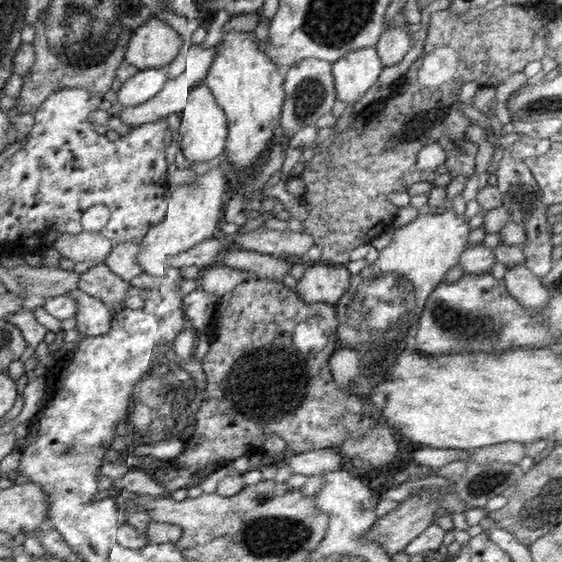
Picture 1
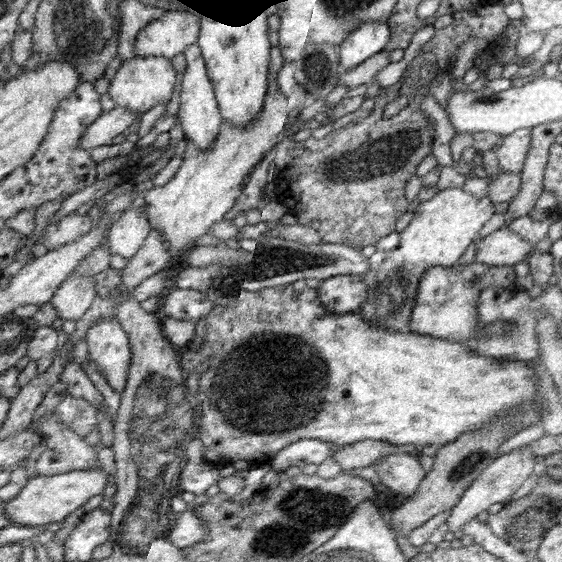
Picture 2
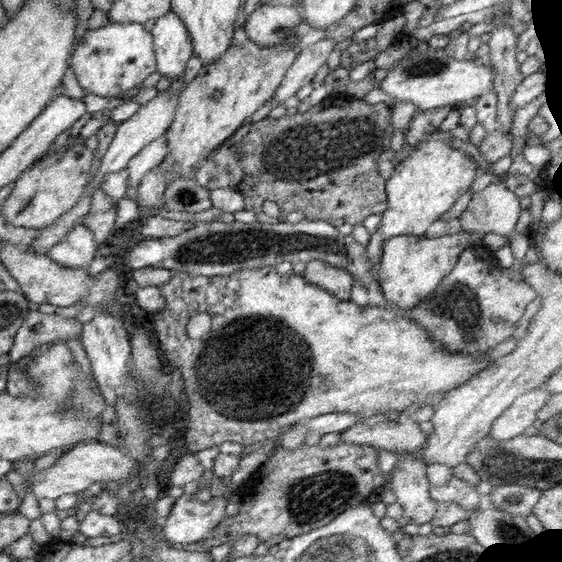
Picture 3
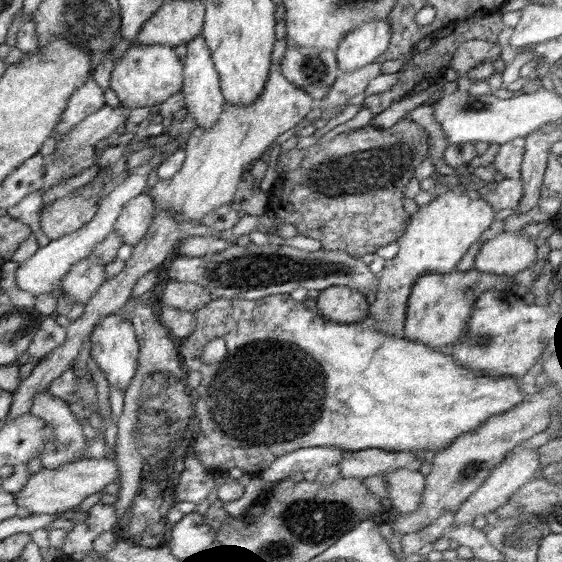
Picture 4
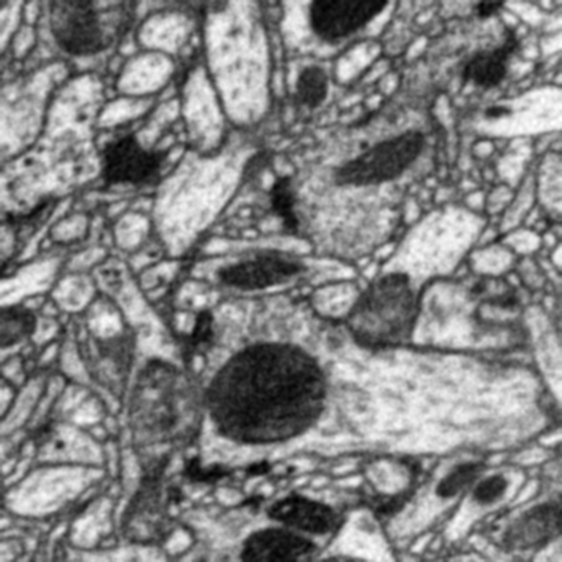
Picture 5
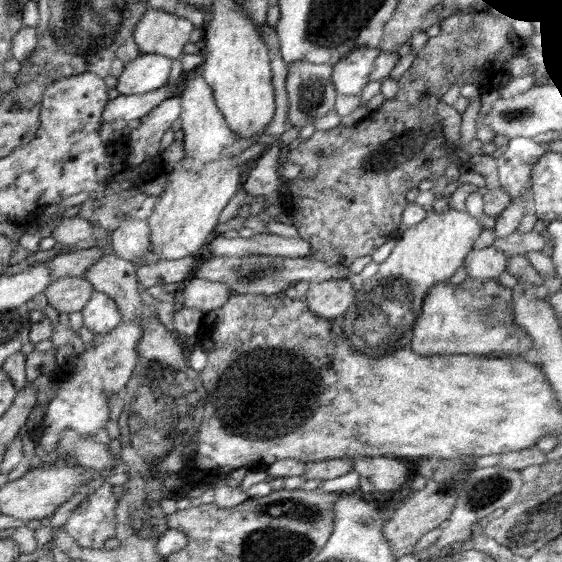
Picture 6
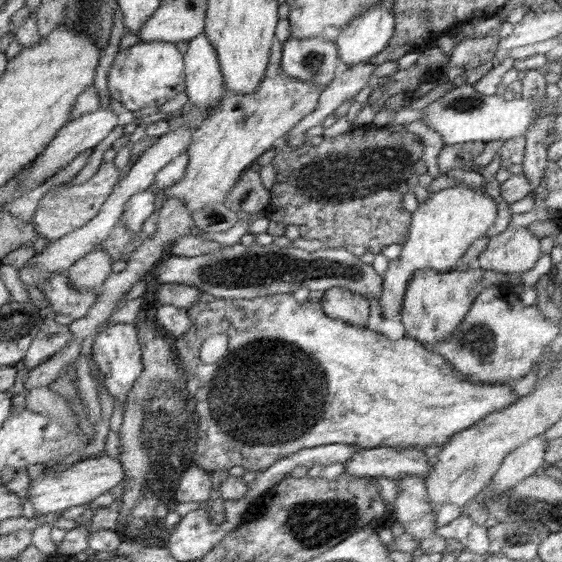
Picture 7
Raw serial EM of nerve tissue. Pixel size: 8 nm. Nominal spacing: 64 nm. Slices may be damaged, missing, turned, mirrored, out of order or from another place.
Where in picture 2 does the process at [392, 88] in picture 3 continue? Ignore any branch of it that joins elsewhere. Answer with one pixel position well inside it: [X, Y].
[472, 111]

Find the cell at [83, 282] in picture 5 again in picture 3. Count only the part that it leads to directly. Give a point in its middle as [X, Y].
[78, 248]

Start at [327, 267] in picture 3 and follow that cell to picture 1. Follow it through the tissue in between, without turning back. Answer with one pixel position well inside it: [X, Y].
[323, 282]

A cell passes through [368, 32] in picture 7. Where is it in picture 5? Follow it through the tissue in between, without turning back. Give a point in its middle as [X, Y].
[350, 66]

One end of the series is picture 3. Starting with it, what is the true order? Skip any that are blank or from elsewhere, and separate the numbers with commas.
3, 7, 4, 2, 5, 6, 1

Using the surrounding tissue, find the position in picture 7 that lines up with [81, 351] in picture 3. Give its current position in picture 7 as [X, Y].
[96, 364]

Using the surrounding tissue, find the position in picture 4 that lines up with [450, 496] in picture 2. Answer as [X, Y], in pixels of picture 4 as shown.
[447, 505]

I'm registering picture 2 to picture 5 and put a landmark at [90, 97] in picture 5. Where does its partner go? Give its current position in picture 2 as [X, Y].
[87, 106]

